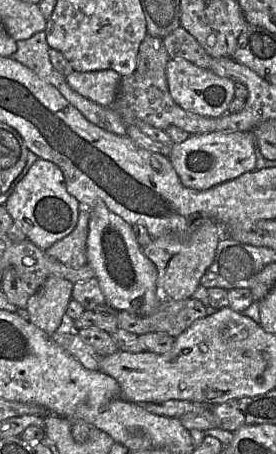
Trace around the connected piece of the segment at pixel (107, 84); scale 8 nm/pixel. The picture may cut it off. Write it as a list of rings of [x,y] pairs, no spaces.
[[[114,70],[74,72],[66,76],[70,87],[81,96],[103,106],[111,107],[123,77]]]

